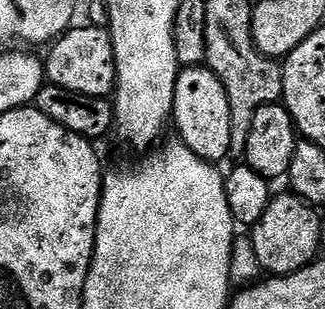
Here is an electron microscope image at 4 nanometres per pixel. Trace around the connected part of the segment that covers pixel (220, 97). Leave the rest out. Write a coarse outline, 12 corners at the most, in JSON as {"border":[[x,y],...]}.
{"border":[[207,66],[176,78],[172,120],[204,160],[232,152],[227,88]]}

